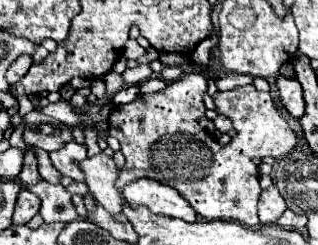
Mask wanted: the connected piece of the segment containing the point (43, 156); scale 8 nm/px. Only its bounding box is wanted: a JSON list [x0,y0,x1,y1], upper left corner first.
[28,147,61,183]

